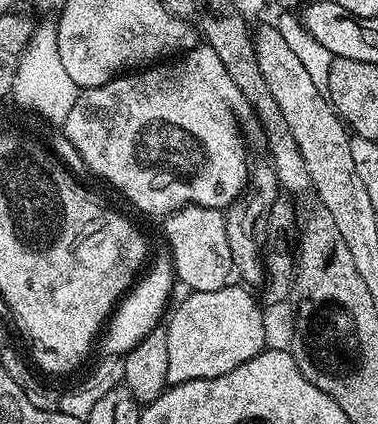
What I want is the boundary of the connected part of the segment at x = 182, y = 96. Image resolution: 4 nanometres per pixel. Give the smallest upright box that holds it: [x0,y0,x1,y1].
[64,42,251,218]

